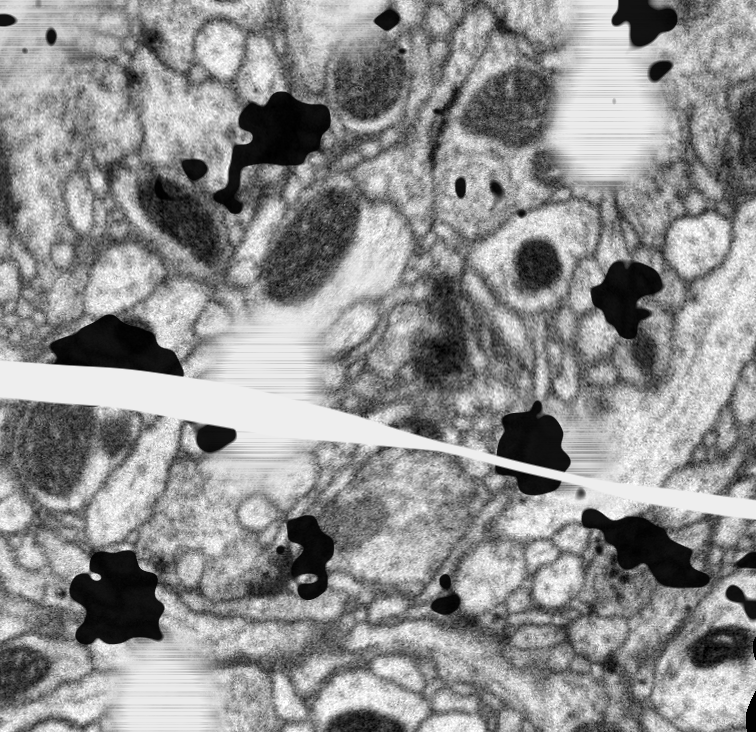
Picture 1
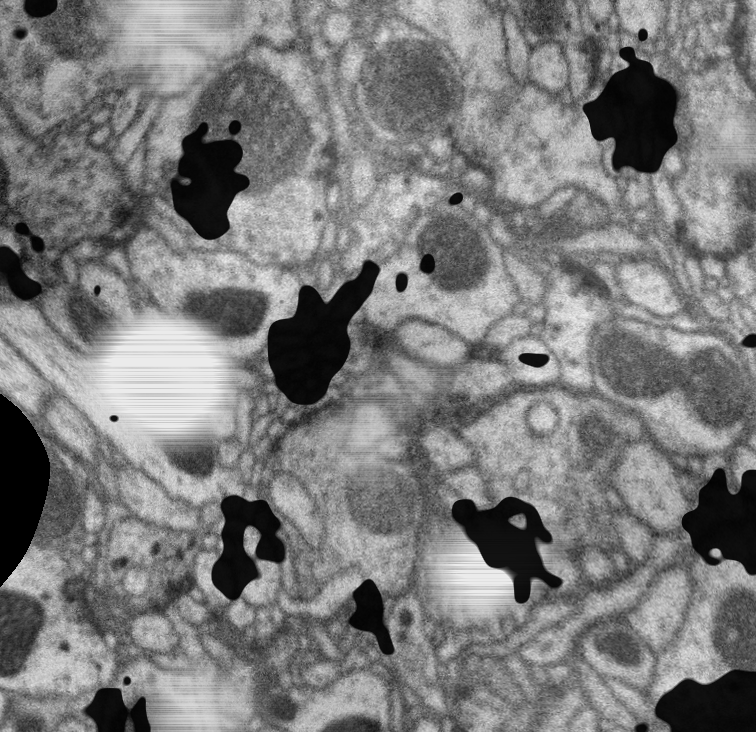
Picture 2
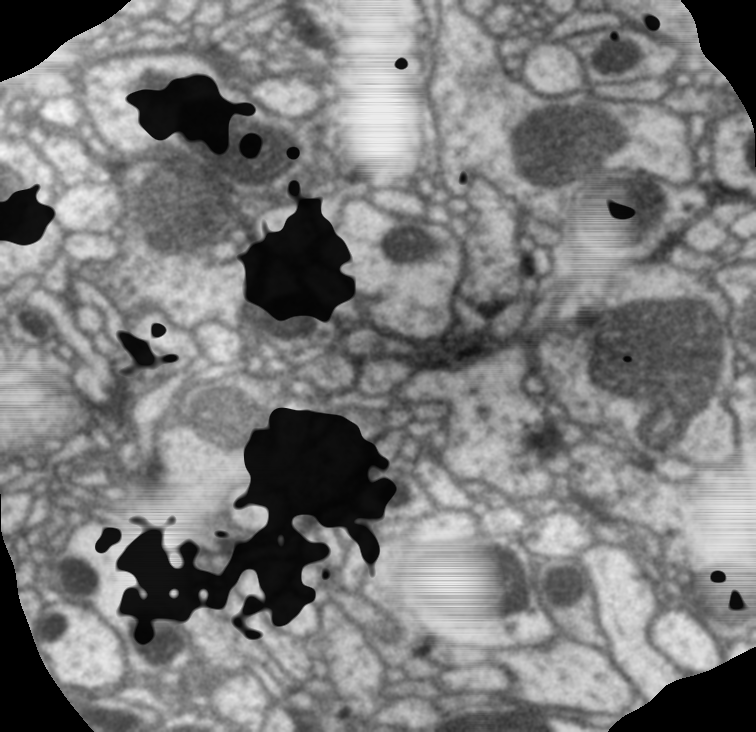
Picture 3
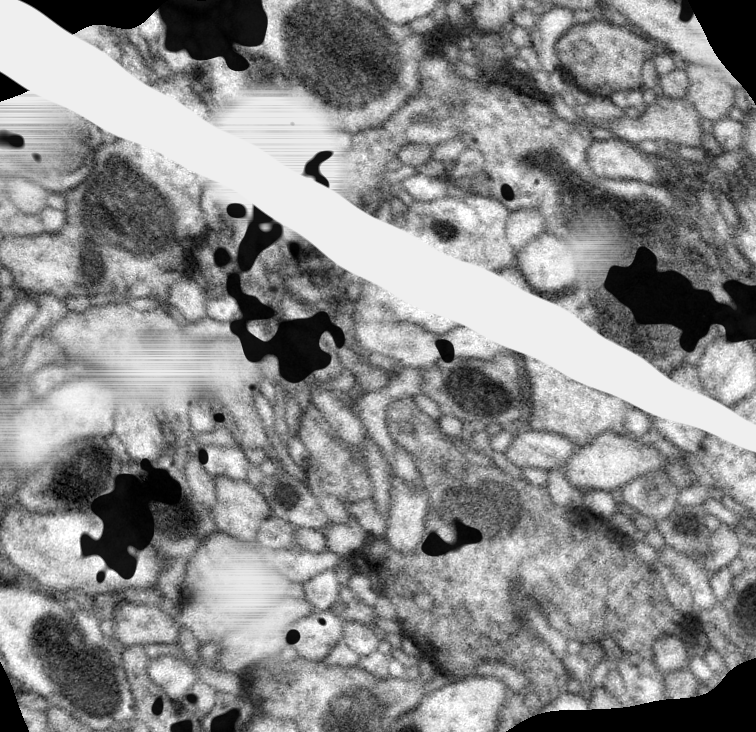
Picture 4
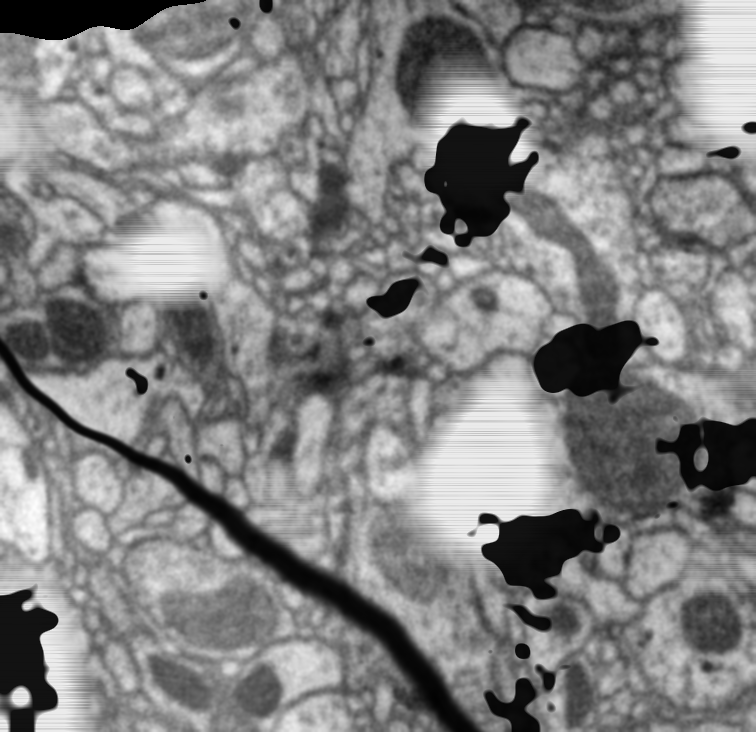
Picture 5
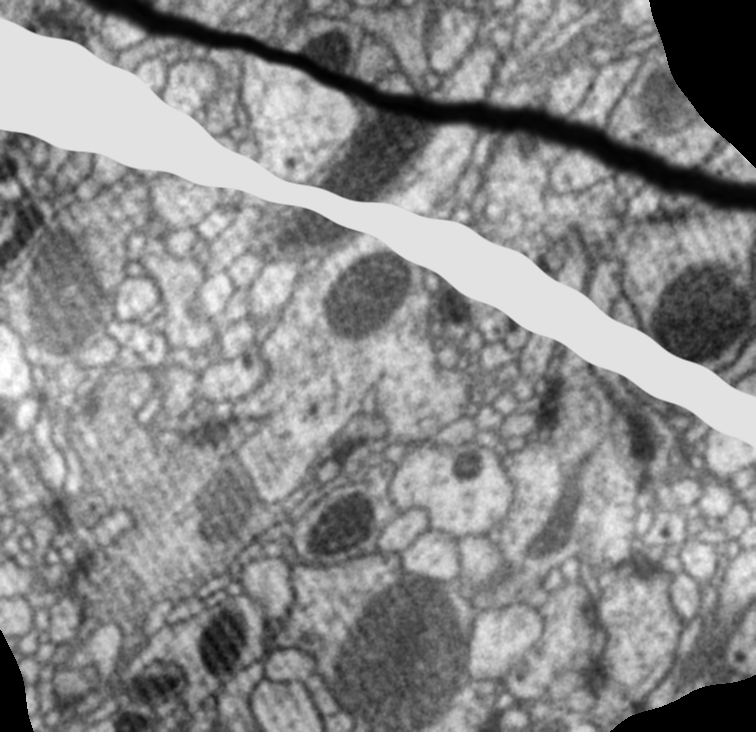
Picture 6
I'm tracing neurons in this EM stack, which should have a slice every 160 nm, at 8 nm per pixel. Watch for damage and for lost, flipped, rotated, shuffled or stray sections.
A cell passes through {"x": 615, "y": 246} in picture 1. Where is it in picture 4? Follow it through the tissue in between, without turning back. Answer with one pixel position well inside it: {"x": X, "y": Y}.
{"x": 140, "y": 430}

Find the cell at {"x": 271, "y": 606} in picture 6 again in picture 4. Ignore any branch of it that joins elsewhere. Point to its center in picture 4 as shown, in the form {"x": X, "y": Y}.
{"x": 549, "y": 450}

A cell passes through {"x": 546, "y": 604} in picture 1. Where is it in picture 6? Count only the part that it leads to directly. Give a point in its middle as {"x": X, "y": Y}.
{"x": 133, "y": 298}

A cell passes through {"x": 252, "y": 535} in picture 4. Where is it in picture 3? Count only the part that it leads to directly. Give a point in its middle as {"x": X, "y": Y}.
{"x": 452, "y": 525}

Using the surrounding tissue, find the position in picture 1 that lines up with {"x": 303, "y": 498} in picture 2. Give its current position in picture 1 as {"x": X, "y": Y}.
{"x": 435, "y": 510}

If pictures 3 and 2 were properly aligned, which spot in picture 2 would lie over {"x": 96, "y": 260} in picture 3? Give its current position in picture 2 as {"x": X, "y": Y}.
{"x": 615, "y": 538}

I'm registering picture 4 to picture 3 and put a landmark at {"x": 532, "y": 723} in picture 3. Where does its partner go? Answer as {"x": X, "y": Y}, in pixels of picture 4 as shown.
{"x": 45, "y": 618}

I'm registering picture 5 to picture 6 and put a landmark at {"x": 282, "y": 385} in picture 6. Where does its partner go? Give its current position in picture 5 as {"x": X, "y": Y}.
{"x": 323, "y": 463}

